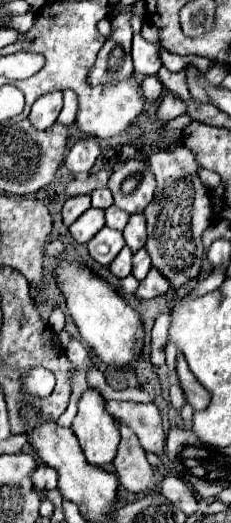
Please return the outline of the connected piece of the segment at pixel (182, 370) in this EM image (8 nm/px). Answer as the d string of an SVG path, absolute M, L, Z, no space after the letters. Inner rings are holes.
M177 354L177 364L175 364L175 370L177 370L177 376L179 376L179 386L183 388L183 394L185 394L185 400L195 408L195 410L203 410L207 408L211 396L209 392L193 378L183 354Z

